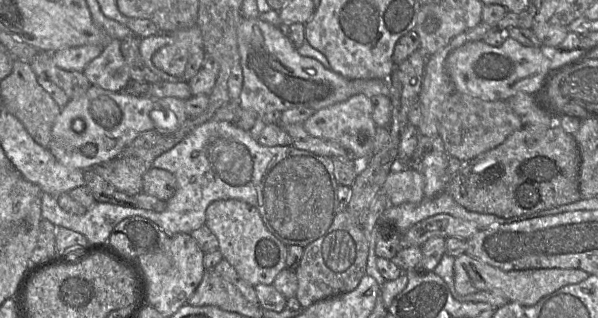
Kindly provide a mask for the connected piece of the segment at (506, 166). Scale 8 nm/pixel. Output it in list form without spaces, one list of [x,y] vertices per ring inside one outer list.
[[[556,120],[553,126],[526,125],[496,147],[463,161],[459,170],[448,179],[445,190],[468,211],[504,218],[521,216],[579,201],[580,163],[580,152],[573,135],[566,133]]]

